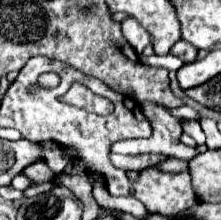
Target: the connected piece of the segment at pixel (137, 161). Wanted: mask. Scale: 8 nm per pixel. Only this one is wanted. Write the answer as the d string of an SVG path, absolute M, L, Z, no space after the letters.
M111 154L111 162L117 168L123 170L143 170L147 166L157 166L161 162L165 162L167 156L163 154L141 154L141 156L119 156L119 154Z

